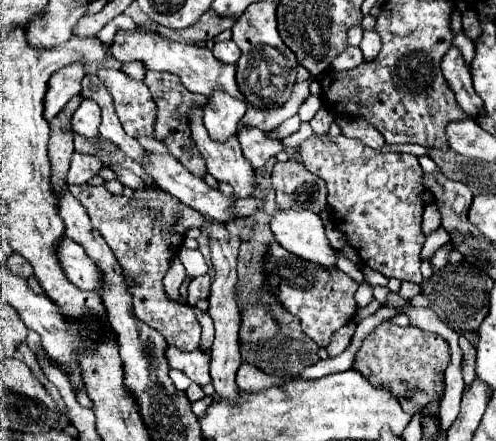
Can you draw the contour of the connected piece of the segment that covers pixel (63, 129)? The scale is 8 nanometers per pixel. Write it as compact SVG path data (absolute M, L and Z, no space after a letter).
M73 96L71 102L49 122L51 126L51 140L49 140L49 160L51 160L51 188L55 194L67 190L67 172L69 162L73 158L73 130L71 130L71 116L77 110L83 96Z

